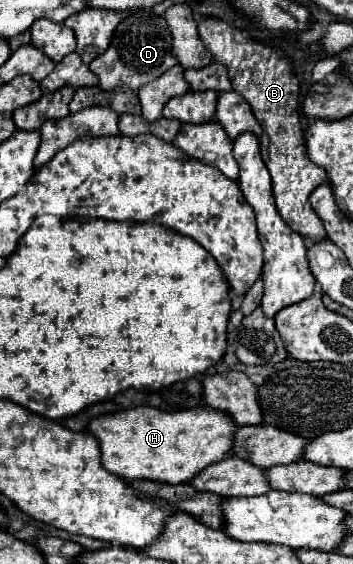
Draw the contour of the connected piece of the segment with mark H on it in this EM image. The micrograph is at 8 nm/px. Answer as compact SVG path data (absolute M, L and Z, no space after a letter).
M198 405L186 411L160 411L156 407L134 407L118 413L102 415L90 423L90 433L98 435L102 449L102 465L126 479L150 479L170 485L190 483L208 465L230 457L230 439L234 439L236 423L230 423L222 411Z

